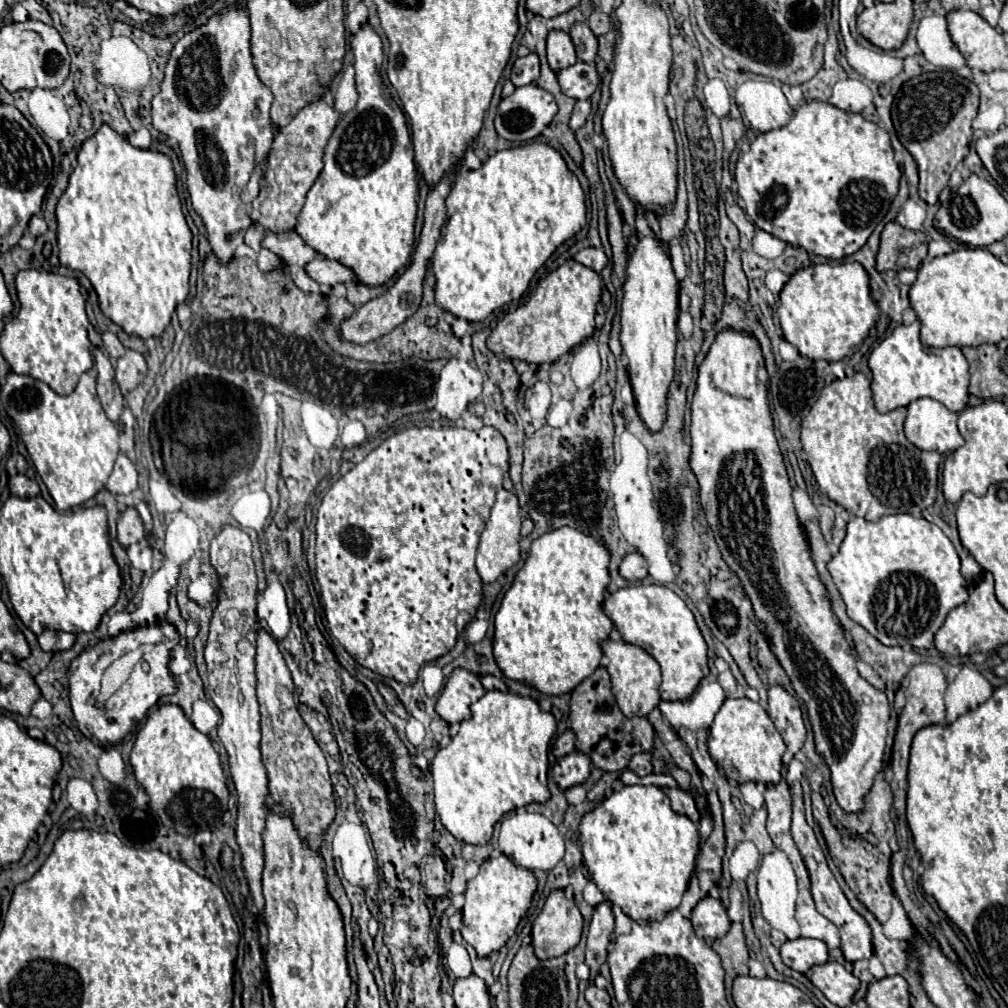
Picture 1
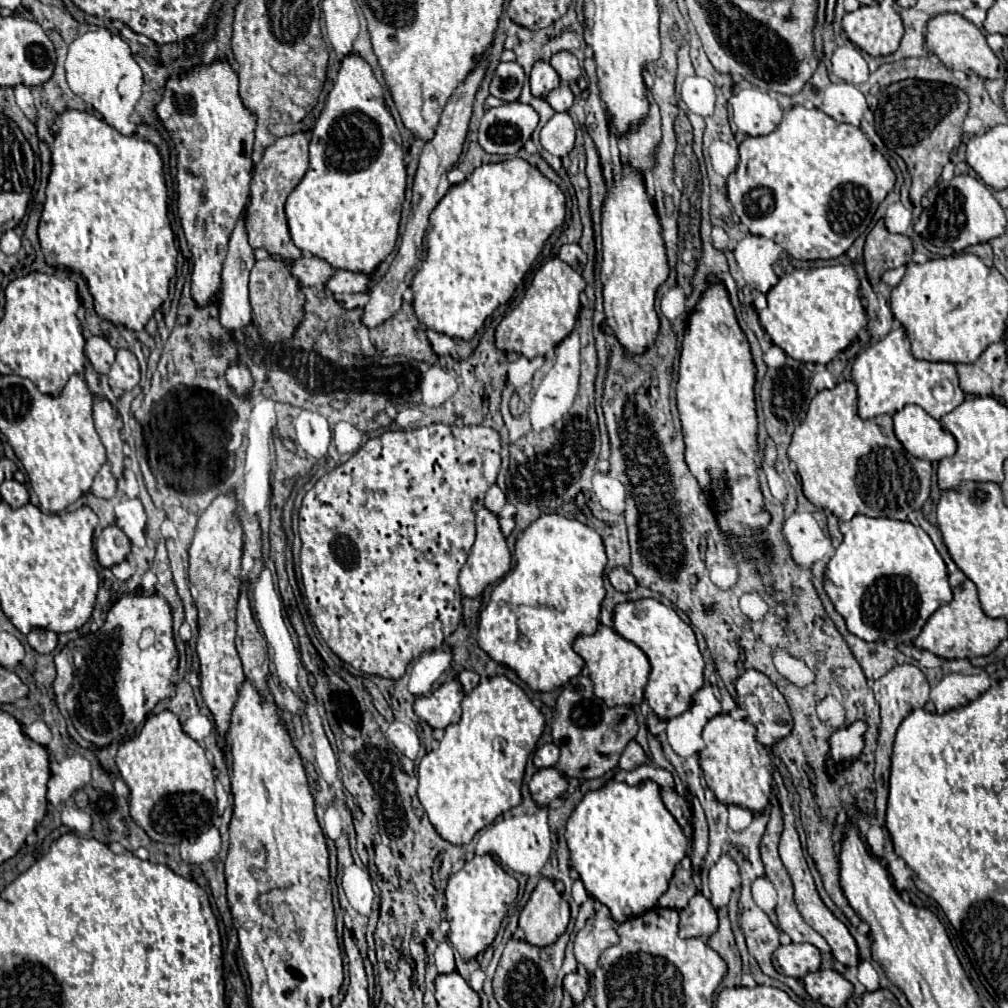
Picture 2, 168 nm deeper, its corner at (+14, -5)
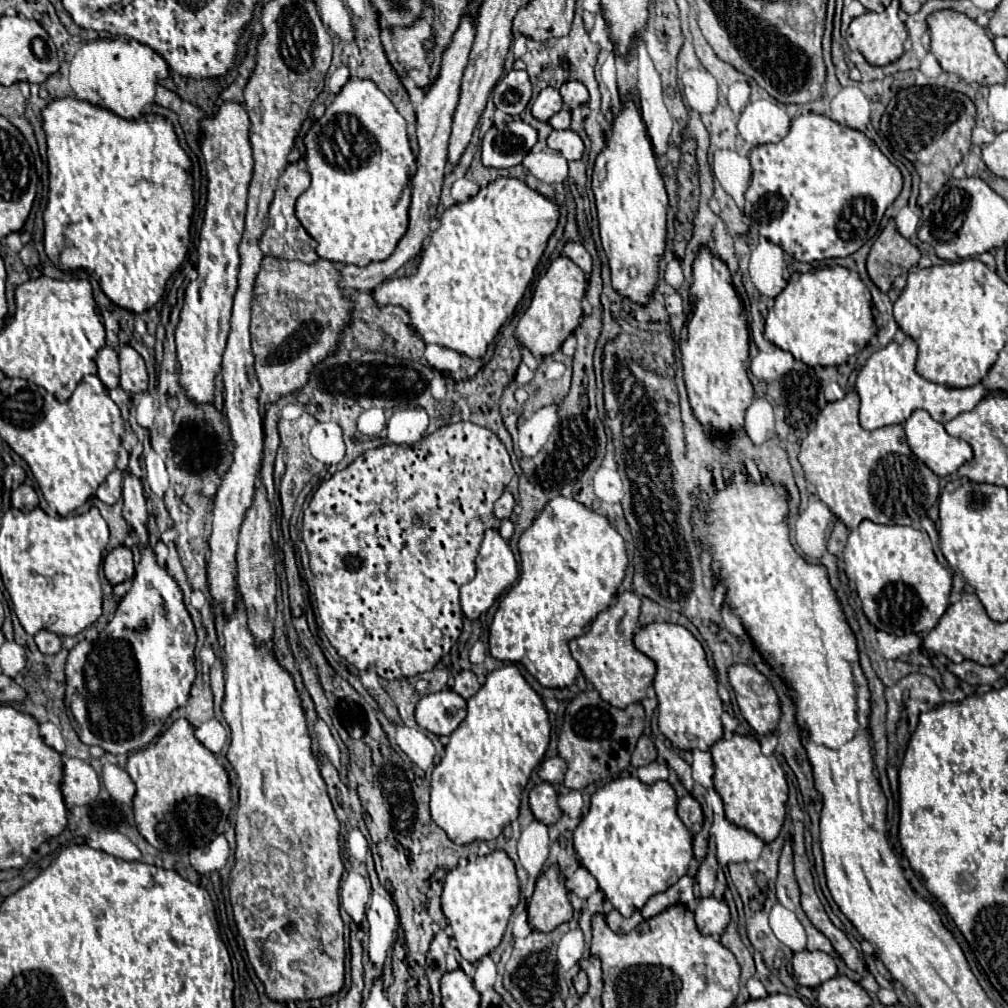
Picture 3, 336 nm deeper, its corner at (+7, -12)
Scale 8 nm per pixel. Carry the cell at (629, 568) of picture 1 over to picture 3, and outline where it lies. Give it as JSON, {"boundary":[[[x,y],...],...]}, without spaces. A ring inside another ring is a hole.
{"boundary":[[[621,593],[605,613],[599,613],[595,617],[591,629],[585,635],[569,641],[571,655],[579,663],[585,679],[607,703],[619,709],[625,709],[631,703],[641,703],[657,671],[655,663],[633,645],[633,635],[639,621],[639,605],[641,601],[635,593]]]}

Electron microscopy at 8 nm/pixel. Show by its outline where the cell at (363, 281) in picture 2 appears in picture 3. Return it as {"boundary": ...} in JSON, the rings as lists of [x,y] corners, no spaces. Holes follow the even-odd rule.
{"boundary":[[[501,177],[483,187],[477,197],[449,207],[441,215],[441,227],[431,233],[421,253],[417,271],[411,277],[385,281],[373,291],[373,297],[381,305],[403,307],[411,317],[413,329],[423,337],[425,343],[437,343],[471,359],[479,359],[487,353],[489,343],[521,301],[529,281],[533,279],[535,265],[547,247],[547,239],[557,227],[557,221],[557,205],[541,197],[541,193],[529,189],[523,181]]]}

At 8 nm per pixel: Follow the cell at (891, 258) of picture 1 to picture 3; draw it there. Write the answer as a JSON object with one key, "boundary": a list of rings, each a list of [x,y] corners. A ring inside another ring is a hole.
{"boundary":[[[889,221],[877,241],[873,243],[867,257],[867,273],[871,281],[887,293],[897,275],[907,273],[913,265],[917,265],[921,253],[915,245],[911,245],[897,229],[895,223]]]}

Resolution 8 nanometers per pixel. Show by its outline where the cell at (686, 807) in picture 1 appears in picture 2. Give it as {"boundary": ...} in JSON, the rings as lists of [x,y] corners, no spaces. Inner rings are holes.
{"boundary":[[[662,790],[662,802],[668,808],[668,812],[676,818],[676,822],[684,828],[689,824],[691,811],[685,804],[685,798],[678,796],[674,790]]]}

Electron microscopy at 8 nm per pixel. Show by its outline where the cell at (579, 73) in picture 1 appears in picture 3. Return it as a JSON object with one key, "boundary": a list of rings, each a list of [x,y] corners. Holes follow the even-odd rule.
{"boundary":[[[561,109],[561,113],[557,113],[557,115],[553,115],[553,117],[549,119],[549,125],[551,125],[553,129],[557,129],[557,131],[569,129],[569,123],[571,123],[571,113],[569,113],[569,109]]]}

